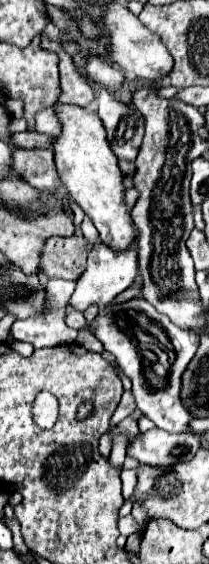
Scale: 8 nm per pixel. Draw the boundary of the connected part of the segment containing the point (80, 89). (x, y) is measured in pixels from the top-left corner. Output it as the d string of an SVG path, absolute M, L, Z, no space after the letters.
M41 36L41 46L45 50L51 50L59 56L59 72L61 72L61 96L59 96L59 104L75 104L75 106L81 106L81 108L87 108L93 98L95 98L95 92L91 88L91 84L87 82L87 78L83 78L79 74L79 70L75 68L73 64L73 58L65 52L63 44L61 42L55 42L55 40L49 40L47 36Z

